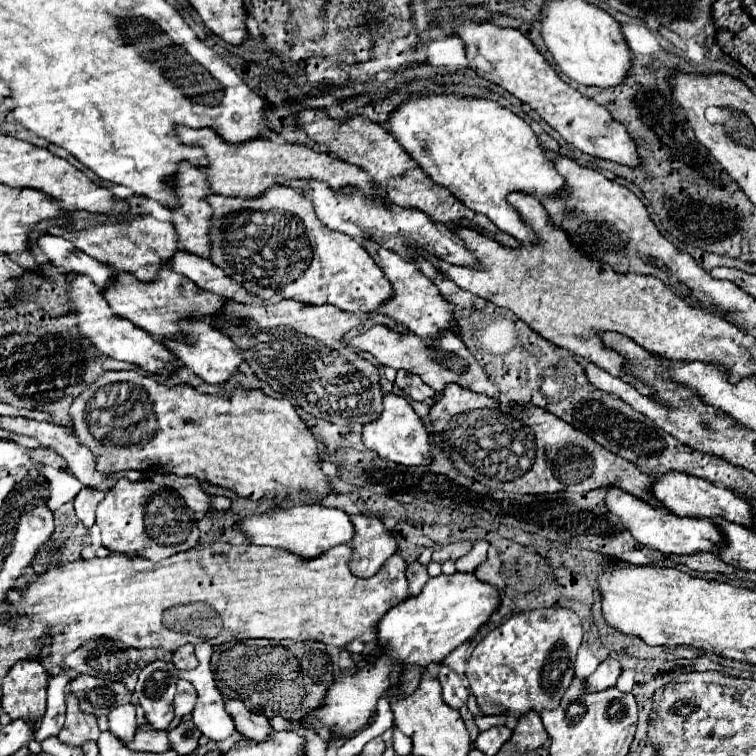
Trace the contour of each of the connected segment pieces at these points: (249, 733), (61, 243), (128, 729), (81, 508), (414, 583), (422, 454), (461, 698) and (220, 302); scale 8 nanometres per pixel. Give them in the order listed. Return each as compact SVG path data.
M226 699L224 705L226 705L226 711L232 717L238 733L242 733L242 735L246 735L250 739L262 741L272 731L268 719L264 715L260 715L260 713L254 713L254 711L246 709L246 705L242 701Z
M47 234L38 239L38 247L50 256L50 265L56 267L60 275L66 274L62 271L62 269L65 269L63 263L68 254L76 249L70 241L63 239L62 237Z
M126 703L126 705L118 705L118 709L112 709L108 715L108 725L110 725L110 733L114 733L116 737L120 737L124 741L130 741L136 731L134 705Z
M86 487L78 493L78 497L74 501L74 509L76 509L78 519L84 523L86 529L90 529L94 525L94 521L96 521L96 507L104 499L104 495L106 493L98 493L98 491L86 489Z
M414 561L408 569L406 569L406 579L408 579L408 595L418 595L424 587L424 583L428 581L428 573L426 567L420 565L418 561Z
M386 395L384 397L382 417L378 421L372 421L370 425L364 427L362 439L364 439L366 447L370 447L380 457L384 457L388 461L394 461L398 465L416 467L416 465L428 465L432 461L430 437L428 437L426 425L414 413L414 409L410 407L410 403L404 397L398 397L398 395Z
M448 665L440 667L438 681L442 685L442 697L452 709L460 709L468 699L468 689L462 685L462 679L458 673L454 673Z
M162 269L162 273L158 273L158 281L150 285L142 285L142 281L138 281L136 277L130 277L130 273L118 273L116 285L108 287L104 291L104 297L120 317L130 319L134 325L142 327L144 331L148 331L150 335L158 339L182 339L184 333L178 327L180 319L212 317L220 313L226 303L224 297L200 289L188 277L174 273L172 269Z

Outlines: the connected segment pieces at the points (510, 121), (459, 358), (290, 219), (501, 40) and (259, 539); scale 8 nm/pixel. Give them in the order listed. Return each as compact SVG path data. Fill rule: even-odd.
M432 95L432 97L412 97L398 111L390 115L390 127L394 139L404 147L404 151L430 175L430 179L446 187L458 201L476 213L484 213L500 231L516 237L522 245L538 245L538 235L530 225L524 223L516 207L508 203L508 195L518 191L526 195L550 195L558 197L566 191L566 181L554 169L546 149L538 143L536 133L512 111L500 107L486 99L466 99L458 95Z
M376 325L368 333L346 337L346 343L352 349L372 353L380 365L386 365L392 369L404 369L404 371L420 375L422 381L426 385L430 385L436 393L442 393L446 389L446 385L450 385L450 383L458 383L460 387L466 387L474 393L486 393L498 401L498 395L500 395L498 387L488 379L488 375L478 365L474 355L466 349L466 345L458 337L450 337L450 333L446 333L446 337L442 337L442 341L438 341L440 345L430 349L430 345L426 345L426 341L418 341L418 337L414 337L412 333L404 335L404 333L390 331L384 325Z
M270 187L262 197L254 201L226 197L214 211L210 239L214 241L212 263L222 267L228 277L238 281L244 289L262 297L264 301L270 301L274 293L280 293L286 299L306 301L312 305L330 303L340 307L342 311L374 313L394 297L392 283L368 255L364 245L352 237L346 237L344 233L328 229L316 217L310 199L306 199L298 189Z
M464 21L458 27L456 35L466 41L468 63L482 79L500 85L522 103L528 103L554 131L560 133L566 143L598 159L606 159L626 167L640 167L642 161L638 157L638 147L628 135L626 127L612 119L612 115L608 115L608 111L602 109L602 105L598 105L596 101L576 99L576 89L556 75L544 55L520 31L502 29L492 23Z
M294 505L290 509L274 509L262 515L250 515L240 519L240 529L252 545L280 547L300 557L318 557L332 549L334 545L348 543L352 537L350 517L340 509L330 509L324 505Z

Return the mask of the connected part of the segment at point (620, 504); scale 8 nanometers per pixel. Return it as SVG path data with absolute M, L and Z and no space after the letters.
M606 489L606 509L610 509L624 525L630 529L632 537L648 545L652 549L658 549L668 555L696 555L696 553L718 553L724 547L724 539L720 529L714 525L712 519L696 519L696 517L678 517L670 513L666 507L654 509L650 503L622 491L622 489Z

